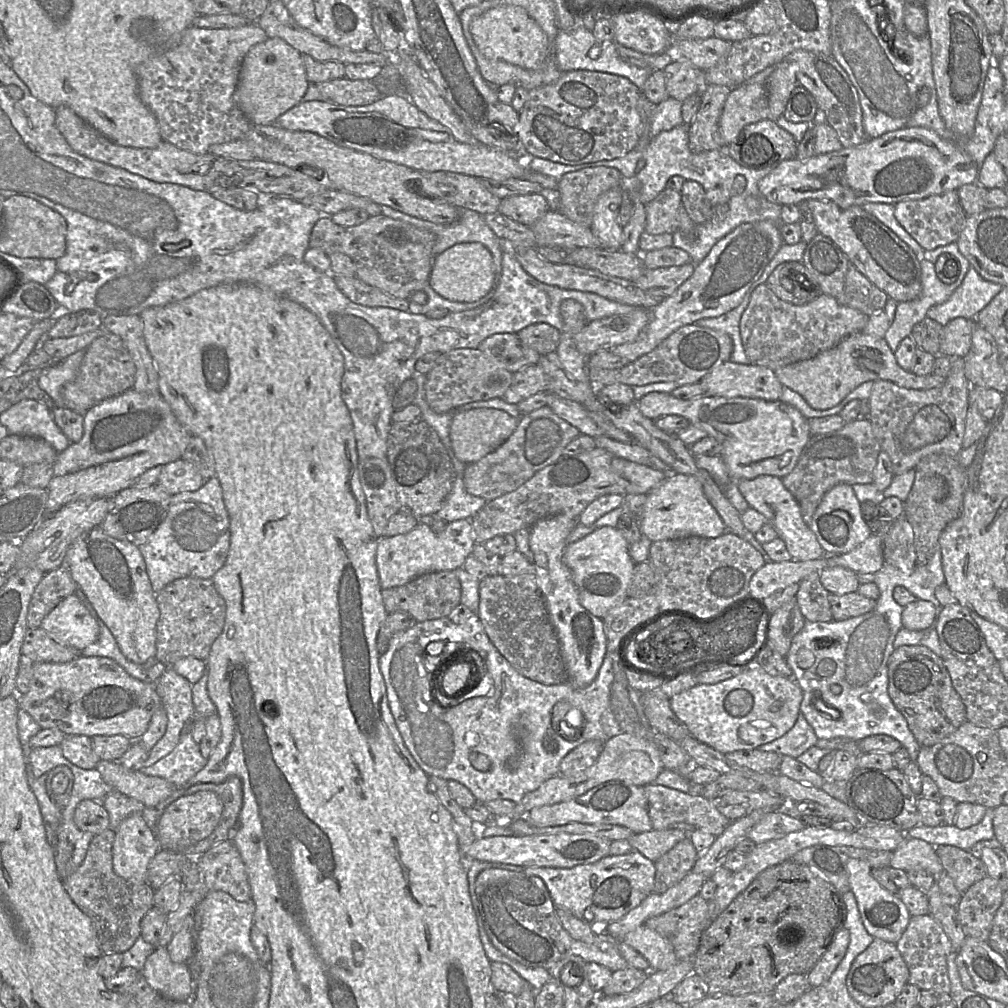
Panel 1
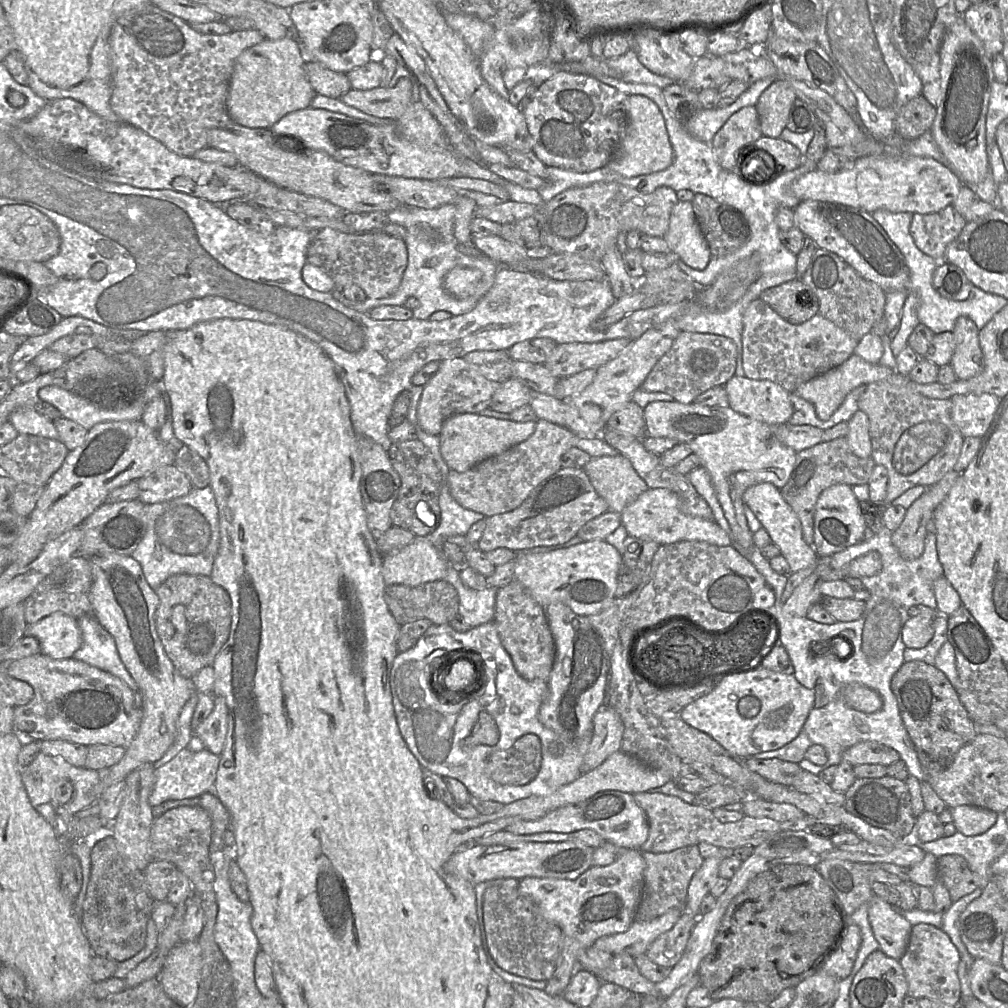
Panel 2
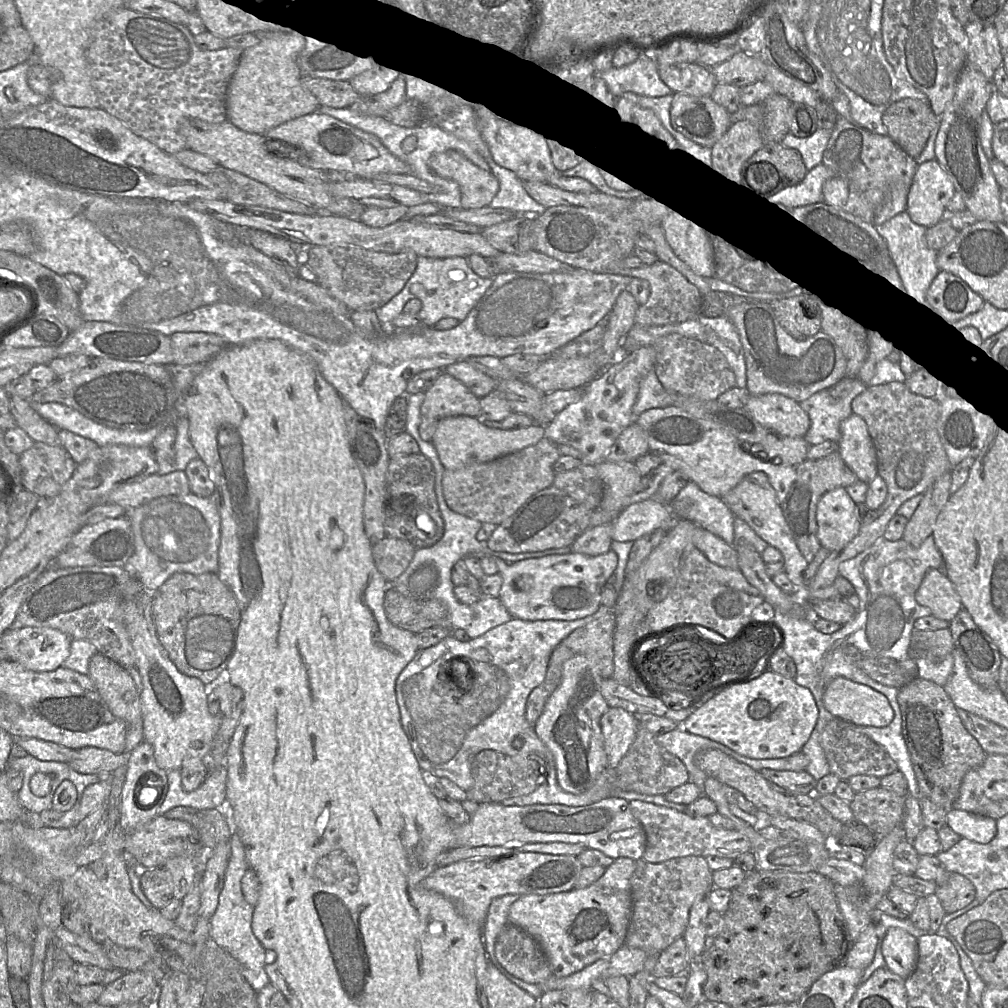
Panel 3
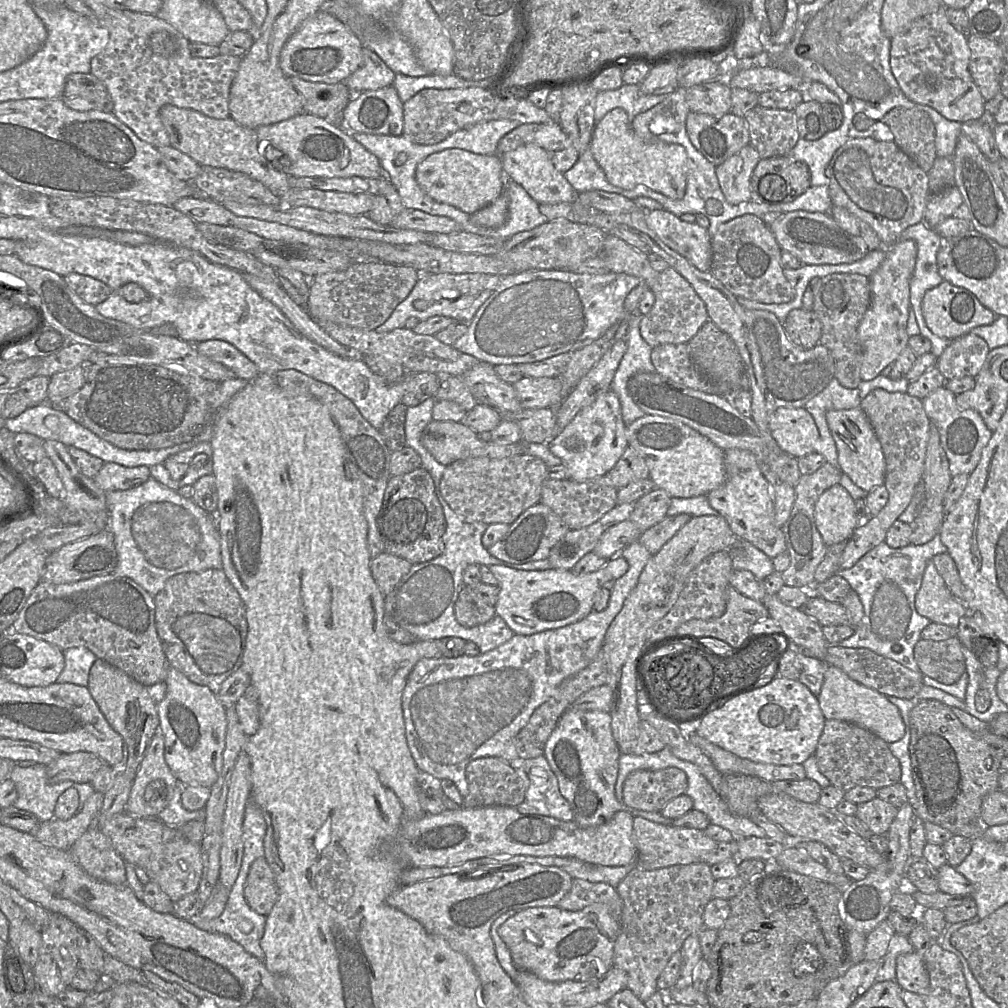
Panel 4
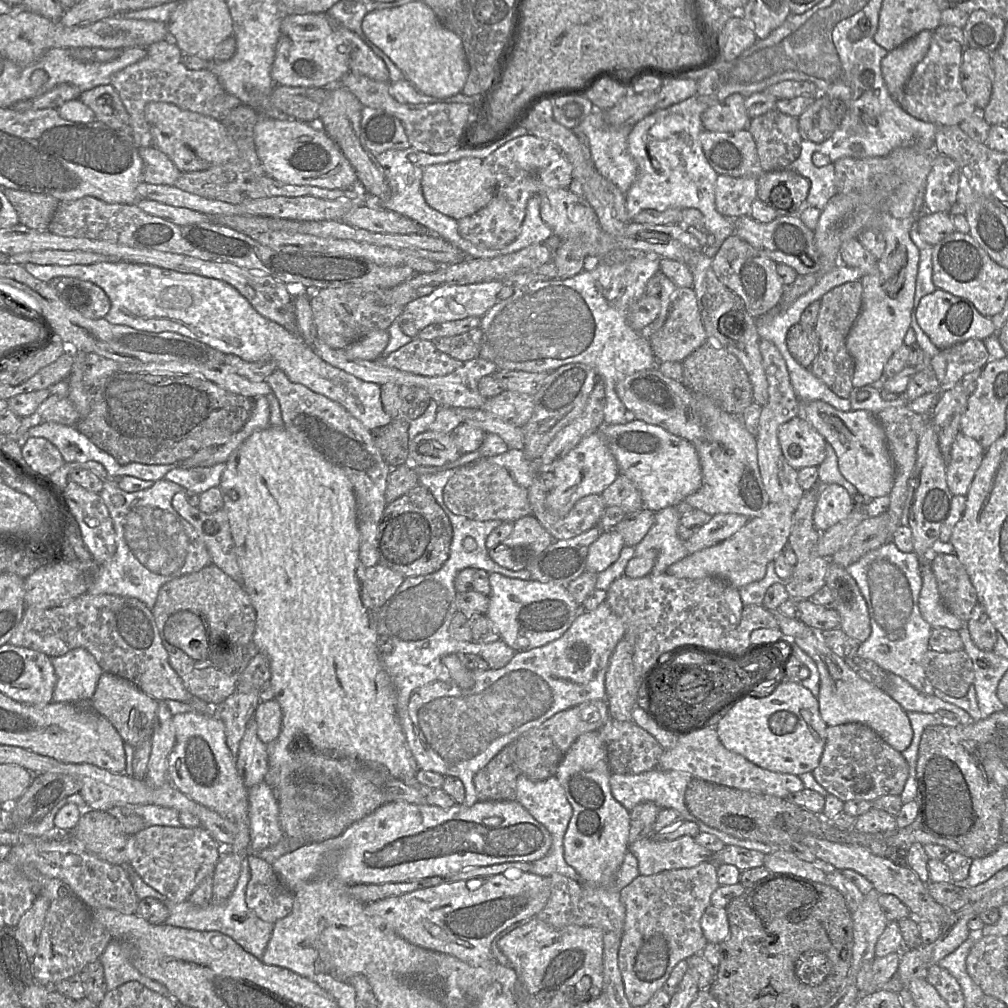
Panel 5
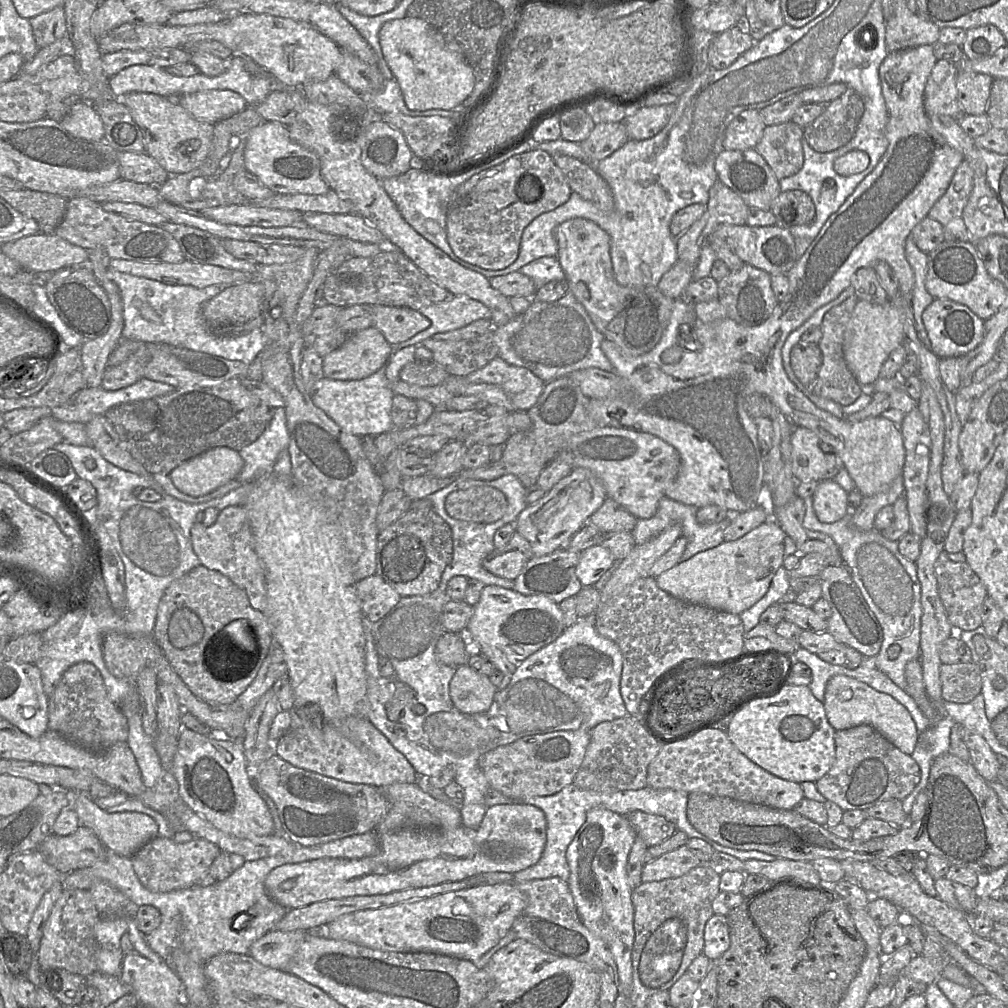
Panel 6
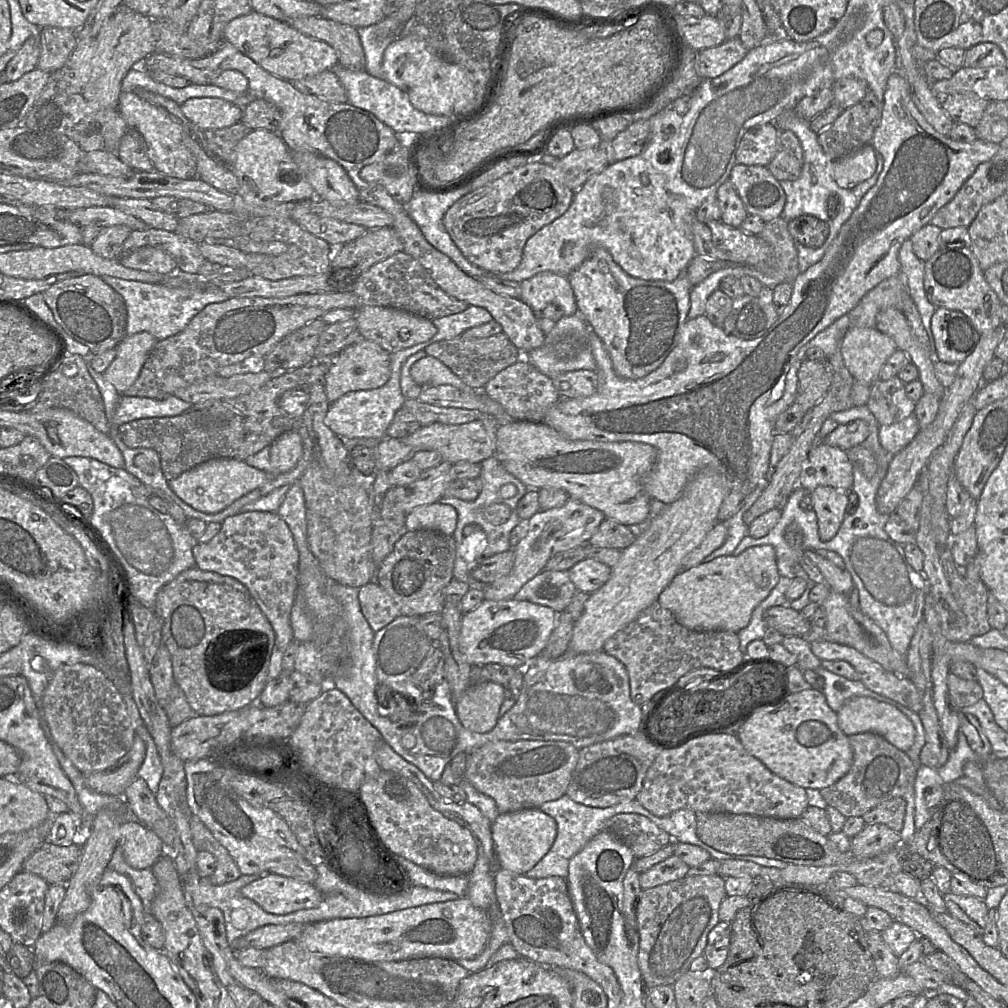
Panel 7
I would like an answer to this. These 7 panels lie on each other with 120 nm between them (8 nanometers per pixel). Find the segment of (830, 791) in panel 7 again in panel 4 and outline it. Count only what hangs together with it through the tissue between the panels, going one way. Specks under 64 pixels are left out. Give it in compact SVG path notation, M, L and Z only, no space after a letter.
M826 720L815 751L820 772L844 792L856 787L875 790L900 782L901 765L888 743L869 730L846 721Z

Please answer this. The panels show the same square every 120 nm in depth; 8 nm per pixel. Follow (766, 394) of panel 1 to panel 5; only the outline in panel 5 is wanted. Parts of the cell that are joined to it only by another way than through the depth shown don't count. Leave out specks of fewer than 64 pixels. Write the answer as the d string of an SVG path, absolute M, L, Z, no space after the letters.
M799 416L779 427L778 441L787 463L797 471L805 467L819 467L825 459L825 439Z

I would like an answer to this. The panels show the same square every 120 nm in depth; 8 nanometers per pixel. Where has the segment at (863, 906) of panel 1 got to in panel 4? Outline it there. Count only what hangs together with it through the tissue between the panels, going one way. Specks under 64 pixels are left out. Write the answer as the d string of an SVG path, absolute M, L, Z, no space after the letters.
M914 950L898 956L895 981L903 991L927 995L930 982L923 957Z

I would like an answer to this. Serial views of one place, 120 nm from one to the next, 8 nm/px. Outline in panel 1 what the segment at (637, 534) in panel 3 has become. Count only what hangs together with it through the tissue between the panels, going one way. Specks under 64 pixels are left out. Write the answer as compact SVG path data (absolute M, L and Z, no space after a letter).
M671 472L647 494L639 528L652 542L691 536L716 538L726 532L726 526L707 500L701 483L693 476Z

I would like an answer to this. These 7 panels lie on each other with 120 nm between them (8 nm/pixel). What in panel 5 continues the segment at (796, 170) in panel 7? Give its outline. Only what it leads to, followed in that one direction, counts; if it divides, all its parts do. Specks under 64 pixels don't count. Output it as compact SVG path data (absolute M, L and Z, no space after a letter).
M774 109L750 119L747 129L755 142L763 171L789 168L799 157L802 138L796 117Z

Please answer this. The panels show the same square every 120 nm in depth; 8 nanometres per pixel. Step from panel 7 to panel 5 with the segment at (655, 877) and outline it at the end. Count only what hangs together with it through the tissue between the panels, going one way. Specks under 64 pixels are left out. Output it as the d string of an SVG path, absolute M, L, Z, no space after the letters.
M682 836L673 841L642 838L629 845L629 852L637 858L639 873L643 876L692 868L703 862L713 861L714 856L714 853L698 844L692 836Z

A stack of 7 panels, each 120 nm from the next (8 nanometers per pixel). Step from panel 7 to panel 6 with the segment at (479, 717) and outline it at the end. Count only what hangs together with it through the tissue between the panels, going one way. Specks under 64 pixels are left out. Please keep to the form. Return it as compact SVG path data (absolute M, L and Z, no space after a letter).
M468 664L456 668L449 684L454 707L469 716L488 712L497 689L487 676L477 672Z

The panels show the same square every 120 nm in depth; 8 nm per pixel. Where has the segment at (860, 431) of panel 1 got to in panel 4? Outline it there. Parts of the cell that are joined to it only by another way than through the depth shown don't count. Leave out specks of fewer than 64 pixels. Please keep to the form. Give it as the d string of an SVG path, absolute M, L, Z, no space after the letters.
M825 462L816 472L809 475L801 475L798 484L794 488L795 501L789 518L782 527L787 552L790 556L790 566L782 573L783 582L787 586L800 589L814 588L816 586L815 570L823 560L827 545L823 541L815 523L815 504L819 496L828 488L839 484L842 472L838 466Z

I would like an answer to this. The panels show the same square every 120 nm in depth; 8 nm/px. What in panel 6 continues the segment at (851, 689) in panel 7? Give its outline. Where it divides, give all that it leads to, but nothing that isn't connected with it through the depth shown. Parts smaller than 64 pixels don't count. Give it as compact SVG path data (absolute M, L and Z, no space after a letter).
M801 647L792 655L793 665L797 662L805 663L810 667L812 671L812 681L809 688L815 698L822 703L824 702L826 685L833 676L853 676L847 674L847 668L829 664L823 661L817 654Z

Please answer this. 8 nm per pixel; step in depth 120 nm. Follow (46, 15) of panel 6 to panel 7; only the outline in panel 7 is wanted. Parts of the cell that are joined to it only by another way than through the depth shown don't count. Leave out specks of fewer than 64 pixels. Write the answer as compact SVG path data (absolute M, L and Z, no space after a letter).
M54 26L40 27L40 57L37 67L51 74L66 63L76 45L75 32Z

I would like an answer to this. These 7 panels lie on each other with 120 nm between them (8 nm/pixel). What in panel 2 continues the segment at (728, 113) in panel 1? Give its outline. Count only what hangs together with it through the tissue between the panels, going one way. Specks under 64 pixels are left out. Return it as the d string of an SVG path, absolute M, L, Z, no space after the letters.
M747 106L731 115L710 145L719 165L727 171L734 171L738 151L762 135L756 106Z

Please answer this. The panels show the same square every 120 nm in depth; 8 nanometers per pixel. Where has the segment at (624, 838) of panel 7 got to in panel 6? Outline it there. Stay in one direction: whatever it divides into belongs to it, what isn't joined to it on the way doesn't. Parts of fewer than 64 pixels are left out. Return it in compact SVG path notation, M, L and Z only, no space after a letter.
M634 811L626 817L648 848L664 842L677 831L675 825L662 816Z

